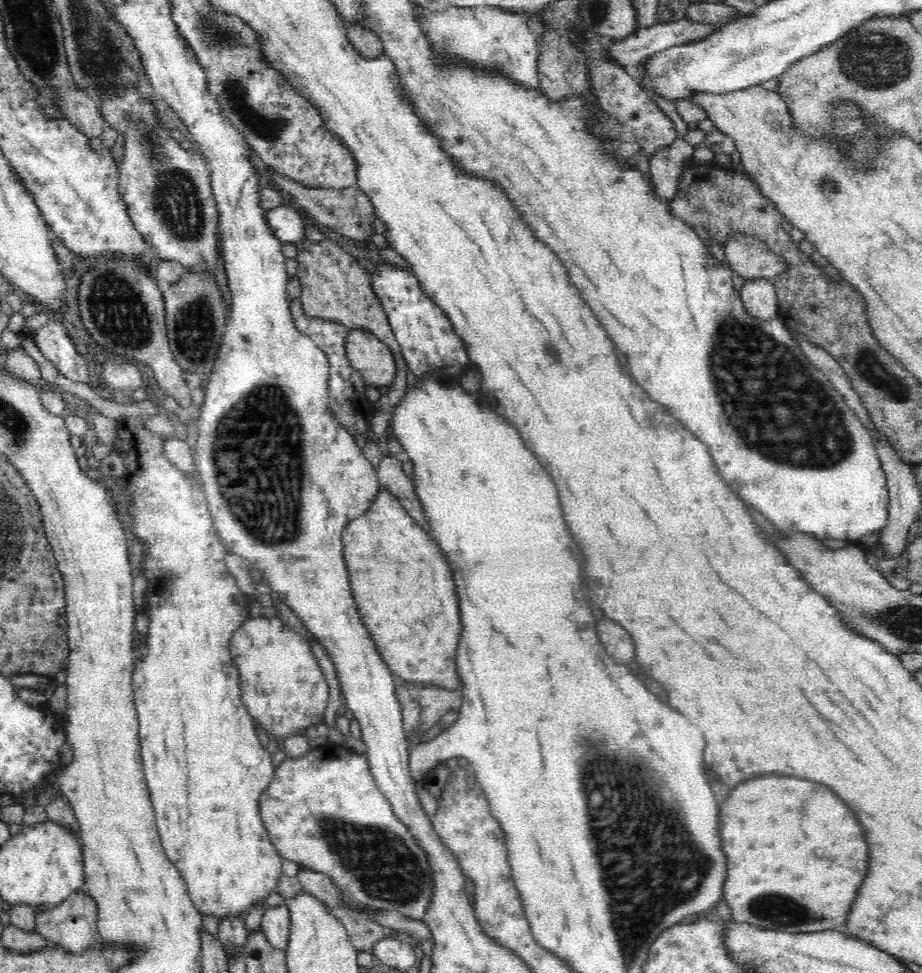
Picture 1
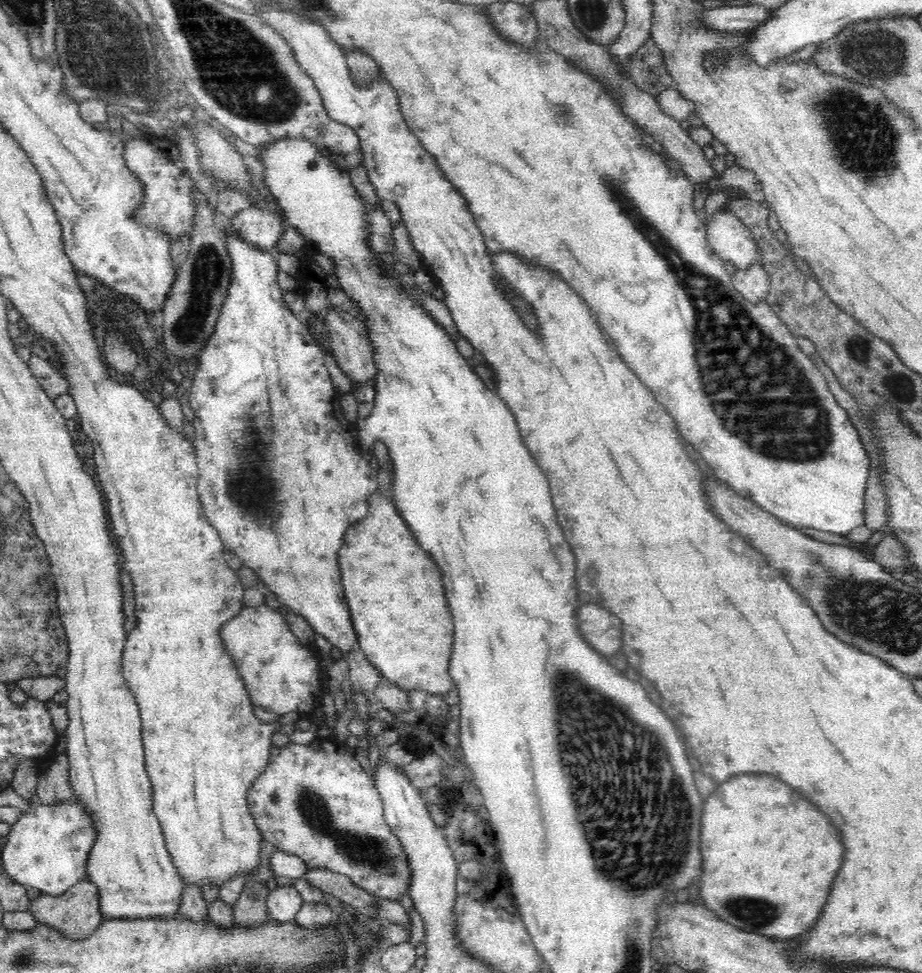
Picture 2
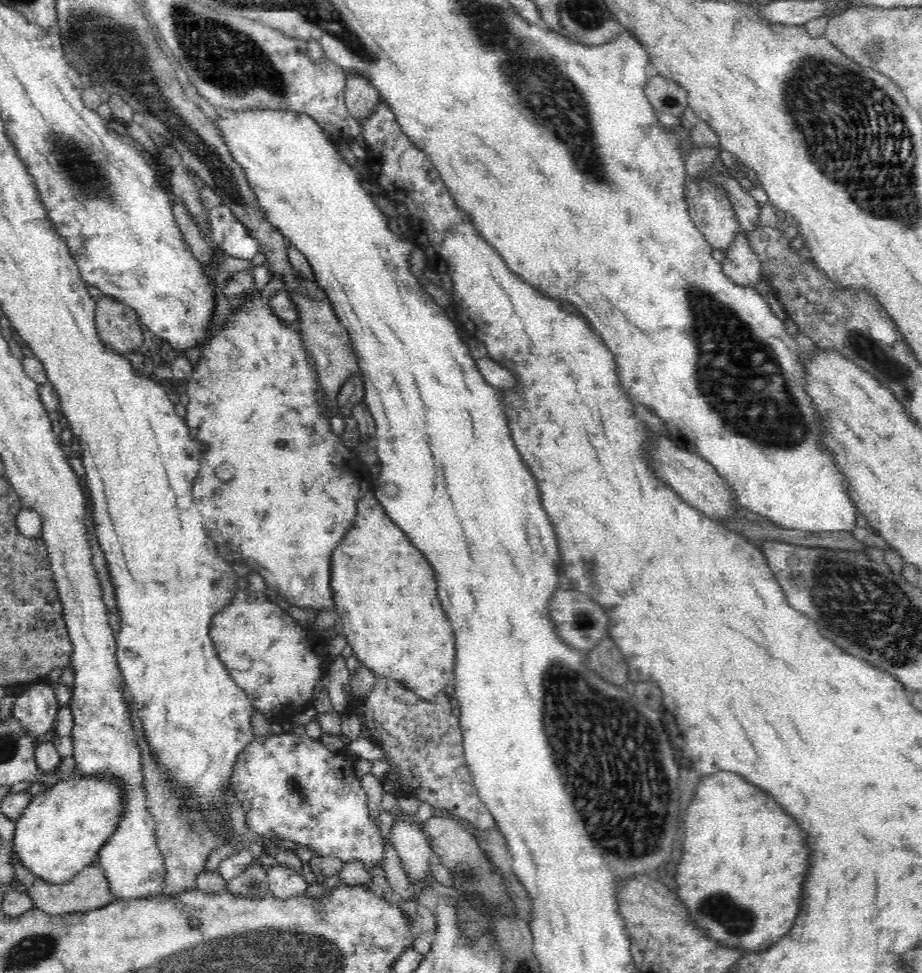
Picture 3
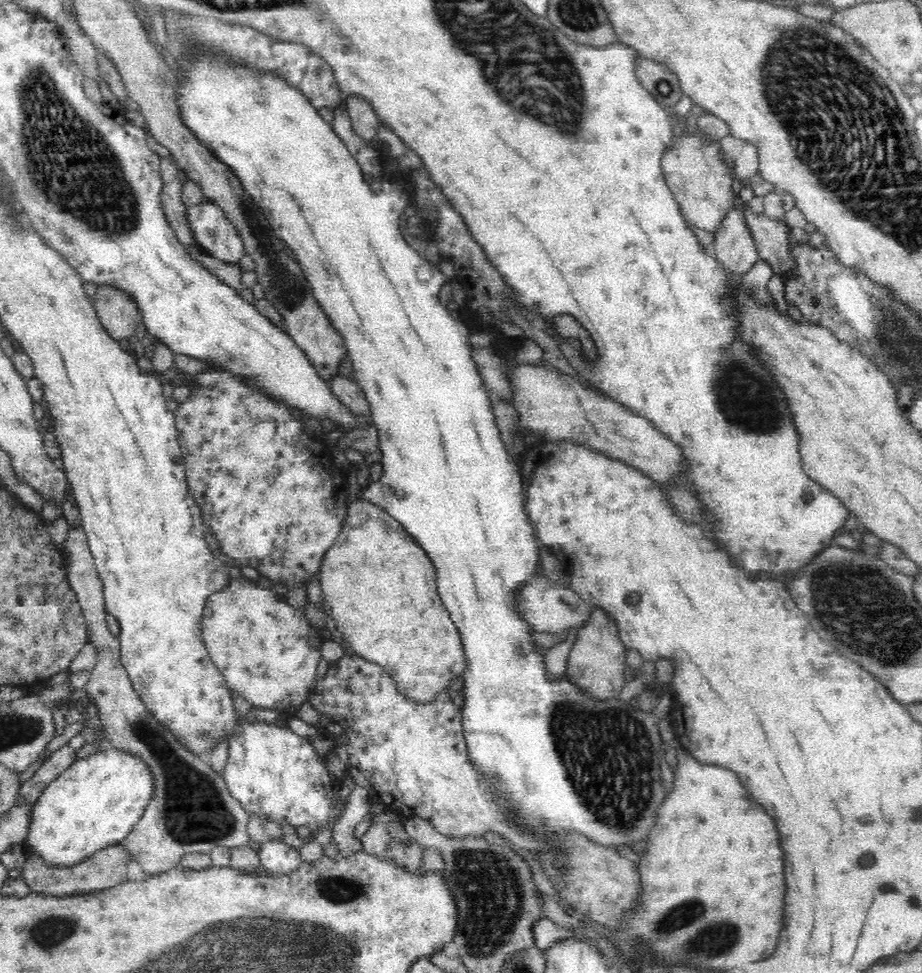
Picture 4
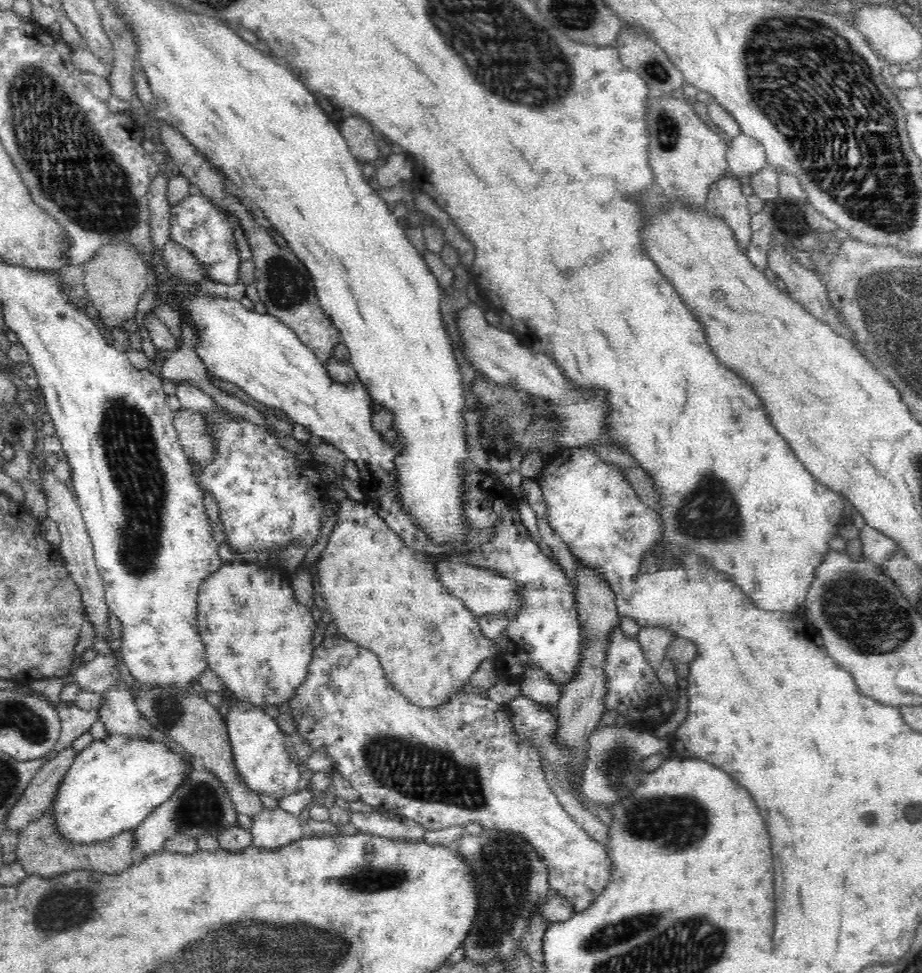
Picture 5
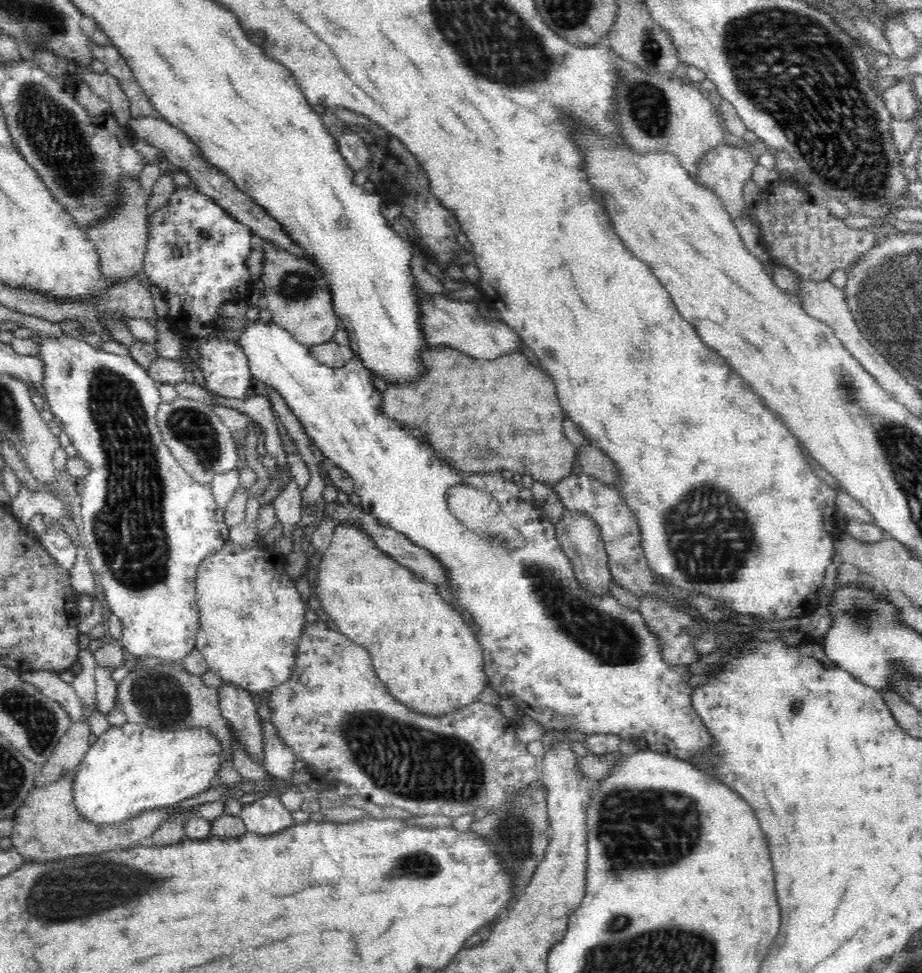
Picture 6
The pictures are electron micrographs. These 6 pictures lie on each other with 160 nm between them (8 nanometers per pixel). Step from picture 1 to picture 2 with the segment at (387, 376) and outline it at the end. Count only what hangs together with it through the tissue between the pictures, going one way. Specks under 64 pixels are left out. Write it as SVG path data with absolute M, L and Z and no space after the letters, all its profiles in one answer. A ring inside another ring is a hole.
M334 309L322 317L329 330L333 356L343 373L353 382L374 381L379 370L375 363L375 346L369 337L367 325L348 312Z

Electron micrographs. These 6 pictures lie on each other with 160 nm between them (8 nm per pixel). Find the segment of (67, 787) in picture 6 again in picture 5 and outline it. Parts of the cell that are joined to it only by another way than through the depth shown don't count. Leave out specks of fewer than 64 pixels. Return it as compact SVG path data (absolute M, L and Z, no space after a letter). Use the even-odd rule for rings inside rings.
M45 812L44 816L32 821L17 834L18 848L15 853L17 860L28 875L38 875L44 879L55 879L72 871L98 871L106 875L117 875L128 870L136 863L134 850L134 833L123 832L114 838L87 845L66 843L54 828L52 815Z

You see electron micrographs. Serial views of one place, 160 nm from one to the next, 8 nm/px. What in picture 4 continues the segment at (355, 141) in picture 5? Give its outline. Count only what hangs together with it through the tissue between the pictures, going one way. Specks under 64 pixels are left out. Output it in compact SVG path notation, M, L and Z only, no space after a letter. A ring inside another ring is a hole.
M359 94L349 95L344 104L348 111L352 126L367 143L371 144L376 139L377 130L380 124L378 115L373 106Z

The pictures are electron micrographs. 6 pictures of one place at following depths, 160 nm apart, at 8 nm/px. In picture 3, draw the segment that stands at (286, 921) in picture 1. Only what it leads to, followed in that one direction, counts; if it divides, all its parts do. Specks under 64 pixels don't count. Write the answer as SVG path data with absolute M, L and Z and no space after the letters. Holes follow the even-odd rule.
M279 864L269 867L267 871L269 892L277 900L286 902L286 900L306 895L308 884L304 876L298 875L294 869L288 869Z

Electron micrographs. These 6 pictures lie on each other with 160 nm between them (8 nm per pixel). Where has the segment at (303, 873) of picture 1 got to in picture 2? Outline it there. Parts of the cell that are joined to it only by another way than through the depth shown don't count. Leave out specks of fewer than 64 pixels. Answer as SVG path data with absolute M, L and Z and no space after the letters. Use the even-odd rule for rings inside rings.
M307 869L301 881L332 895L344 906L350 906L357 914L366 918L376 918L379 912L377 897L354 885L348 876L330 871L330 869Z

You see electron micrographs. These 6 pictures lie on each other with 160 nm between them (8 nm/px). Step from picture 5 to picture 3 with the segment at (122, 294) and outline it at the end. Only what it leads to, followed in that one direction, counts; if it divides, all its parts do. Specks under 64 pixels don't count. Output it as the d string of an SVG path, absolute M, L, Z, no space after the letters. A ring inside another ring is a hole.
M101 294L96 299L94 323L102 344L120 355L136 352L143 346L141 322L136 312L128 311L111 296Z

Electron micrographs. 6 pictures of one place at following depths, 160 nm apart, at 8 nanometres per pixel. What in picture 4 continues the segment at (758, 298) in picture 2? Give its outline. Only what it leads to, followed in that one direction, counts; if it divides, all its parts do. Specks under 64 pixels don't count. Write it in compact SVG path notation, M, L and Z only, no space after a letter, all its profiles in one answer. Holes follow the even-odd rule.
M734 206L731 209L715 232L711 248L725 271L741 276L752 270L760 256L743 212Z

